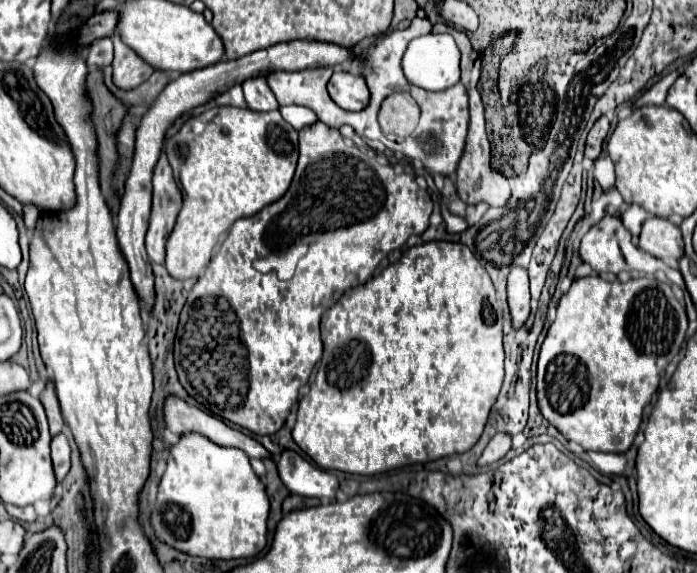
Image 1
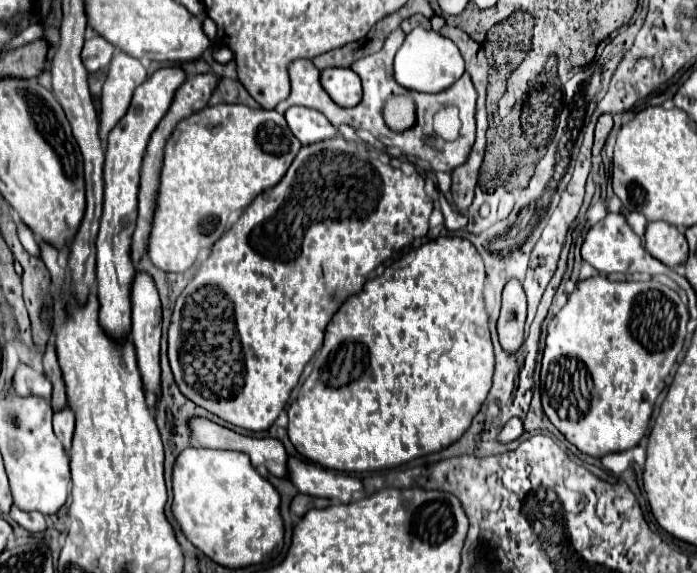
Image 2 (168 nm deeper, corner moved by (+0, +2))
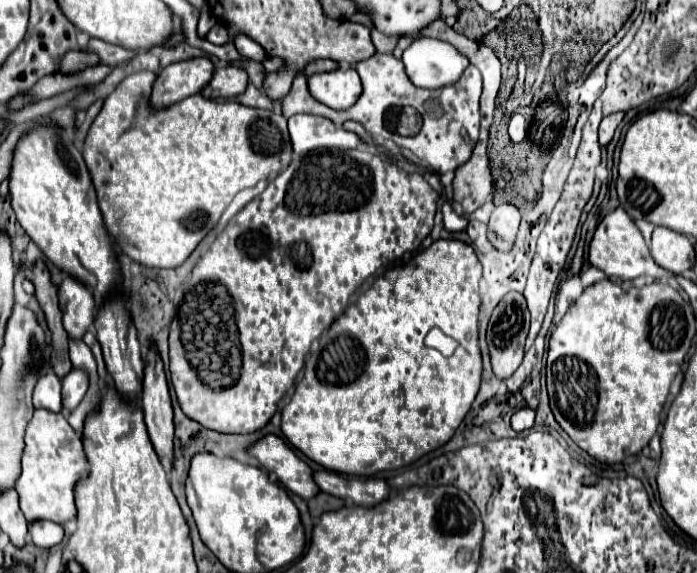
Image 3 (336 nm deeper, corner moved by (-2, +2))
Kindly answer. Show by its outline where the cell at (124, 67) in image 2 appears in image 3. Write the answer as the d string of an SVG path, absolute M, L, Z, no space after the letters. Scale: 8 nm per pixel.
M139 71L131 77L127 77L103 103L103 109L99 111L99 115L95 117L95 121L89 127L89 133L85 137L85 145L83 145L83 159L85 165L91 173L91 181L95 185L97 191L97 199L99 199L99 209L103 213L107 231L113 233L113 241L115 245L121 249L123 255L131 257L133 261L145 265L145 267L179 267L189 255L191 251L197 247L197 243L219 223L219 217L223 215L223 211L227 209L227 205L233 201L233 197L247 187L255 187L259 181L267 179L269 175L273 175L275 171L283 171L289 161L291 161L291 145L289 145L289 133L287 133L287 119L281 115L275 115L273 111L265 111L265 109L253 109L253 107L245 107L241 103L235 101L225 101L225 103L217 103L213 99L201 97L201 93L191 95L179 103L173 103L169 107L157 109L151 105L151 89L153 89L153 81L155 75L149 71Z

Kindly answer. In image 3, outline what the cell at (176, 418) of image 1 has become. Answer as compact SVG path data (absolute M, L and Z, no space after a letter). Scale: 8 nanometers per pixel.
M265 435L255 445L251 445L249 453L257 457L269 473L275 473L277 479L301 499L309 501L319 493L319 487L313 479L313 469L301 461L277 435Z

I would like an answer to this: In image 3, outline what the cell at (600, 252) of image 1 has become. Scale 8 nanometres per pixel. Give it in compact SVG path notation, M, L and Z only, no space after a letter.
M617 207L613 213L609 213L599 223L599 227L593 235L593 241L589 245L589 261L597 269L605 271L607 277L615 277L615 279L623 279L623 281L631 281L641 275L649 275L649 277L663 275L663 269L653 261L641 231L633 223L633 219L625 213L625 209L621 209L621 207Z

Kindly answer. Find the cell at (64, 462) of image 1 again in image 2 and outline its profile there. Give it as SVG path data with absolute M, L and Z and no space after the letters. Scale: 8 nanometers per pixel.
M65 407L63 413L55 413L53 415L53 431L55 431L57 439L63 443L65 453L69 453L69 449L71 449L73 427L75 427L75 415L71 413L69 407Z

